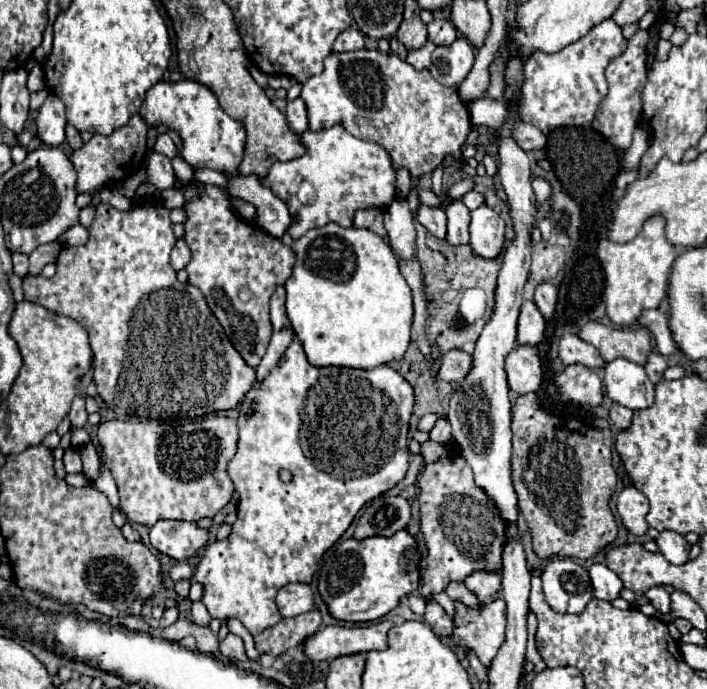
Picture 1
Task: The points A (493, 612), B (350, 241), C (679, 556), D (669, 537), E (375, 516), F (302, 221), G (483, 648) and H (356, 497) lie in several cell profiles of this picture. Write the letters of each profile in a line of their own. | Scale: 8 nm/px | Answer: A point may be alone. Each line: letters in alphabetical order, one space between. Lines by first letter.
A G
B
C D
E
F
H

